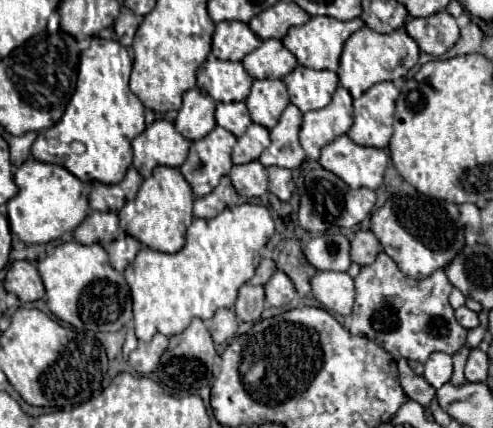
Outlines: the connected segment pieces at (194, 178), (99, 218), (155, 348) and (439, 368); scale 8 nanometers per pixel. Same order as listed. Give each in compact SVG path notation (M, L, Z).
M215 126L205 138L191 142L189 156L179 170L197 198L209 194L219 180L229 174L233 166L231 148L235 142L237 138L221 126Z
M94 211L75 228L73 238L81 244L91 245L101 244L103 247L106 242L110 242L119 227L119 219L114 212Z
M155 334L151 342L141 342L139 348L135 348L131 354L129 354L129 364L141 374L149 374L157 368L157 362L163 354L163 350L167 348L167 336L163 334Z
M433 352L429 356L429 360L425 362L425 372L423 378L437 390L441 388L445 382L451 380L451 372L453 372L453 362L449 354L441 354L441 352Z

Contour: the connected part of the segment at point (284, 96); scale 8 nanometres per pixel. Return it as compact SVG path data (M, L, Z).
M255 80L245 104L253 122L273 128L289 104L289 94L283 80Z

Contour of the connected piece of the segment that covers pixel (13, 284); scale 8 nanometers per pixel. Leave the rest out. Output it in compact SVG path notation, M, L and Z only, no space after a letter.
M17 260L7 268L5 290L13 292L21 302L45 300L45 288L37 268L27 260Z

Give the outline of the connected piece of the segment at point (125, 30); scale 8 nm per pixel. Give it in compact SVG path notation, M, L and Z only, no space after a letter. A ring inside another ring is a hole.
M121 8L121 14L119 14L119 18L115 20L115 34L117 36L123 36L123 34L127 34L127 36L133 36L135 34L135 30L137 30L137 26L139 26L139 16L135 16L129 8Z

